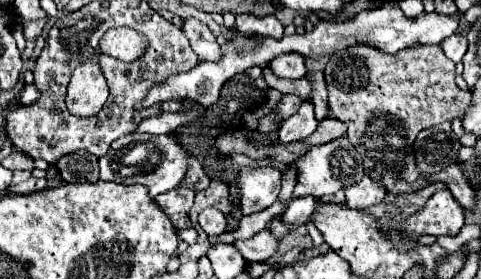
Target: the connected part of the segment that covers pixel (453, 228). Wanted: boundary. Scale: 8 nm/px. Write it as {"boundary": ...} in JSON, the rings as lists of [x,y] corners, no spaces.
{"boundary":[[[446,188],[438,190],[420,212],[412,214],[402,224],[400,236],[402,238],[420,238],[422,234],[456,236],[462,226],[464,226],[464,210],[454,200],[452,192]]]}

